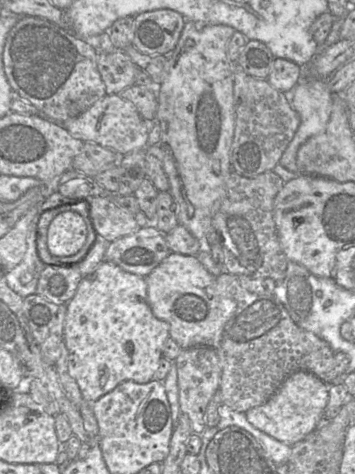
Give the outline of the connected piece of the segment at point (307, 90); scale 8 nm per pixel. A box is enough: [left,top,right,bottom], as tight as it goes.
[279,76,333,173]

